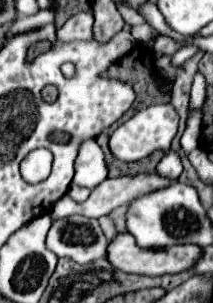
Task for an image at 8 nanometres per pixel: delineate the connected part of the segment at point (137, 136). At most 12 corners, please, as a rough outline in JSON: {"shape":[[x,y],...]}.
{"shape":[[172,104],[136,112],[110,134],[116,160],[168,150],[178,114]]}

